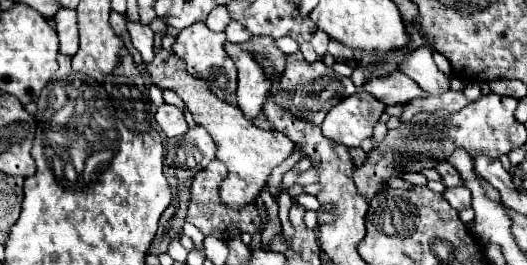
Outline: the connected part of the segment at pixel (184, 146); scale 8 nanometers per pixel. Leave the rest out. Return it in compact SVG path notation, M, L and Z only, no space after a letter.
M203 126L191 128L183 138L167 140L167 164L175 168L179 182L191 180L215 158L215 142Z

